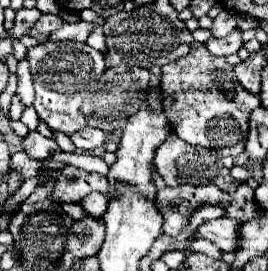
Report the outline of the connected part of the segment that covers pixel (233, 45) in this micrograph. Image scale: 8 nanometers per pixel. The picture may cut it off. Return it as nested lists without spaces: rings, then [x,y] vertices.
[[[235,29],[231,31],[227,37],[221,37],[221,39],[209,39],[205,43],[205,47],[215,53],[215,55],[231,55],[231,53],[237,53],[241,47],[243,47],[243,39],[241,39],[241,31]]]

